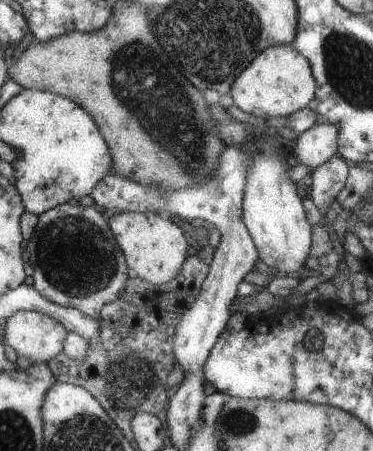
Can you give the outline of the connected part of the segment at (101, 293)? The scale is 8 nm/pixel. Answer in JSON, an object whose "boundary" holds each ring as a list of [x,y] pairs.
{"boundary":[[[64,202],[46,211],[43,211],[40,215],[37,216],[38,221],[34,226],[34,231],[32,235],[27,239],[28,243],[24,249],[25,260],[32,265],[33,273],[33,284],[32,287],[42,296],[45,297],[48,301],[52,303],[61,305],[62,307],[67,308],[76,308],[79,312],[89,315],[92,319],[97,319],[99,315],[100,308],[109,301],[114,301],[114,298],[117,298],[124,289],[125,281],[128,277],[131,276],[130,270],[125,262],[124,254],[121,252],[119,245],[116,243],[114,234],[110,231],[108,227],[107,220],[102,217],[100,212],[96,211],[93,206],[82,207],[78,203],[74,205],[69,205],[68,202]]]}

